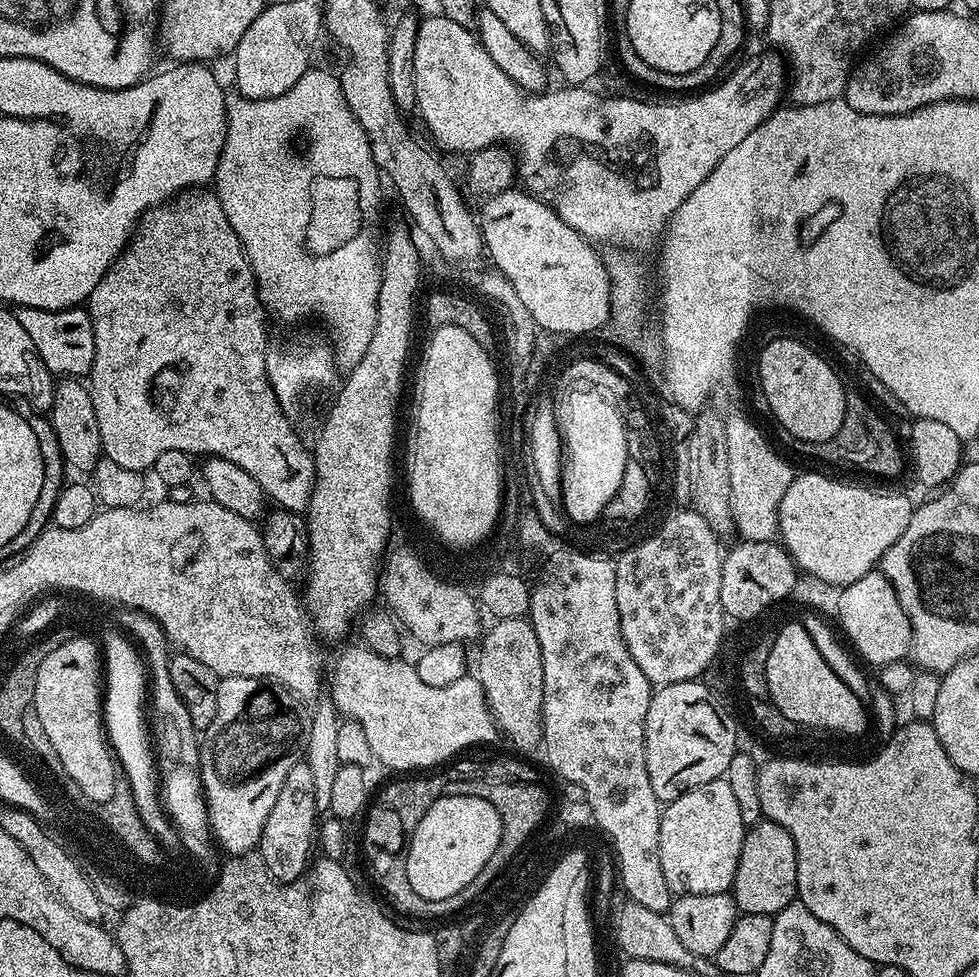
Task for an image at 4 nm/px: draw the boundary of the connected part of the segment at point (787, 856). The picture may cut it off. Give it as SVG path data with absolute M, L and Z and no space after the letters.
M761 819L759 824L751 825L745 831L730 895L736 899L737 909L741 913L771 917L797 899L796 847L794 838L790 838L785 828L772 820Z

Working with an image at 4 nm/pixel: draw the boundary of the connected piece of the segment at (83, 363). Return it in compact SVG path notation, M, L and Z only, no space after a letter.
M17 307L15 313L22 330L30 334L34 350L38 350L42 362L53 377L84 378L91 373L94 362L94 326L83 307L58 310Z

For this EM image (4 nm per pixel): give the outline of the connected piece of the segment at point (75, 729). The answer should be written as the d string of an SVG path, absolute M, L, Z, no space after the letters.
M82 639L75 643L67 644L48 657L40 671L37 699L41 720L48 729L49 739L47 747L52 747L51 755L58 761L63 775L75 777L88 795L88 801L110 799L112 792L112 767L117 759L112 751L112 745L105 731L104 713L102 711L102 672L96 667L97 656L92 644L87 644Z

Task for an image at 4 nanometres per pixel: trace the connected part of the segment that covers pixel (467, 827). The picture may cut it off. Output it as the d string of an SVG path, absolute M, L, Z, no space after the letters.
M441 795L422 814L422 822L418 822L410 842L405 874L414 894L427 900L450 899L478 878L503 839L504 824L492 801L477 796Z

